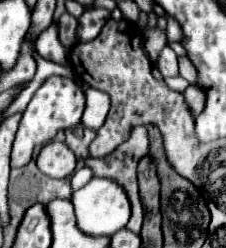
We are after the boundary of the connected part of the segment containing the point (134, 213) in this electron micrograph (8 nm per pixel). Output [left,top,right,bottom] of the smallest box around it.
[85,126,147,230]

